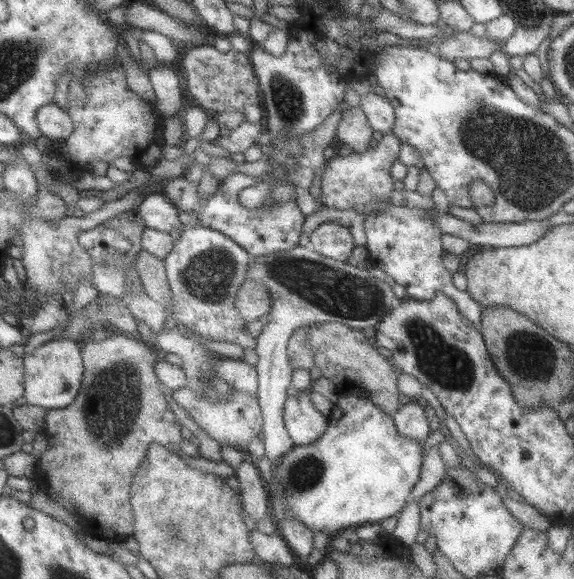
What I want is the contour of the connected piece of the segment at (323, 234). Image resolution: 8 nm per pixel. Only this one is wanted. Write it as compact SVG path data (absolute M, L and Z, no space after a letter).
M329 221L321 224L310 238L311 247L318 253L343 263L353 263L353 251L357 249L357 243L349 227Z

